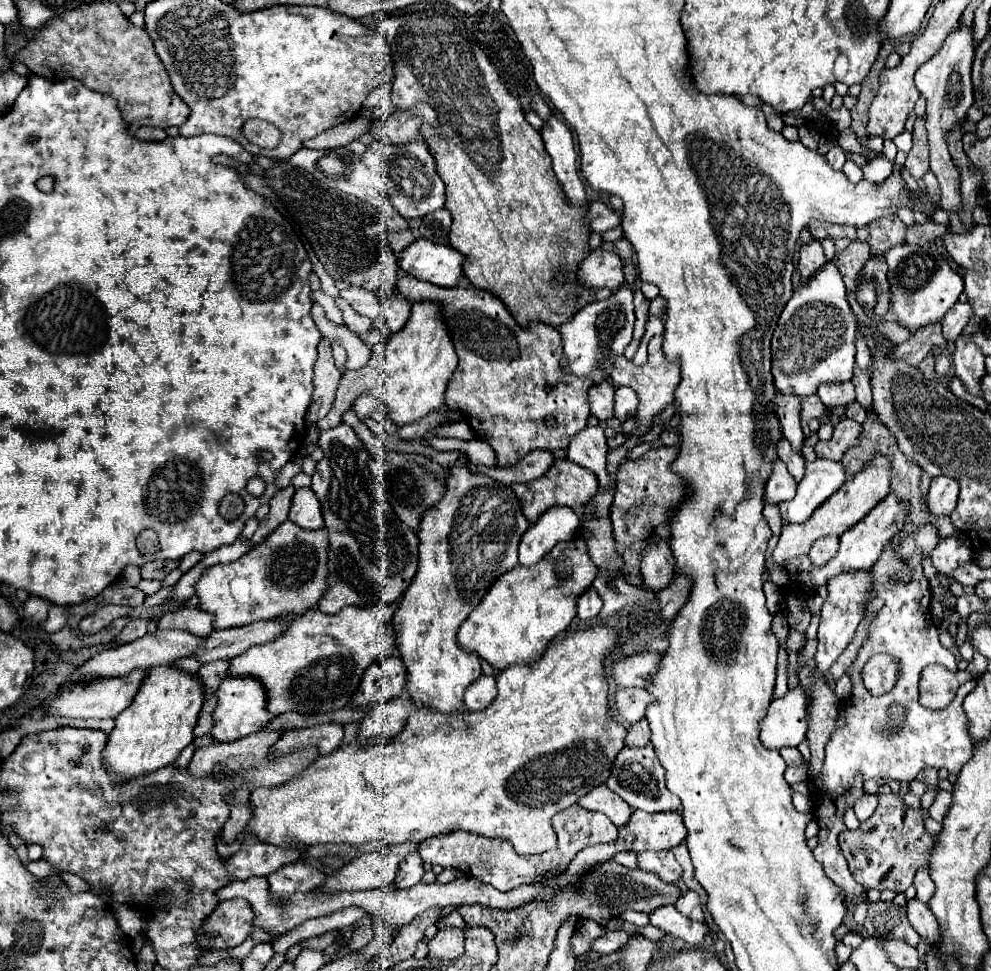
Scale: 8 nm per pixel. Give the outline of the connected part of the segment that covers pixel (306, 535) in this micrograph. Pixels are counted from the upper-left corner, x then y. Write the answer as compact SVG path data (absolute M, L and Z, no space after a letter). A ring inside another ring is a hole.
M286 521L238 561L208 567L194 585L200 599L198 609L214 615L214 629L270 621L286 613L304 615L308 609L316 607L326 591L326 549L326 529L306 531L292 521Z

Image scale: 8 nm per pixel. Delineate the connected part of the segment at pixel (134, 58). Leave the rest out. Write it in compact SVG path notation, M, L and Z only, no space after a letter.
M114 1L84 3L52 17L36 37L16 53L15 58L34 75L50 81L64 81L72 77L92 91L114 97L124 123L130 127L178 127L190 115L188 105L174 93L150 35L140 27L134 27Z

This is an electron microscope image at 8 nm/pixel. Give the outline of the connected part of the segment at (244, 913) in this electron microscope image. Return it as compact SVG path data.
M246 899L222 901L200 929L200 945L206 949L232 949L242 945L252 929L252 907Z

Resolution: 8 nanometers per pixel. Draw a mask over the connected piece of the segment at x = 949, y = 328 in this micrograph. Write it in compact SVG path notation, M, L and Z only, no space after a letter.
M956 303L952 309L948 309L948 315L944 315L942 319L942 331L944 331L944 337L954 341L962 329L966 327L966 323L970 321L970 315L974 315L970 303Z

